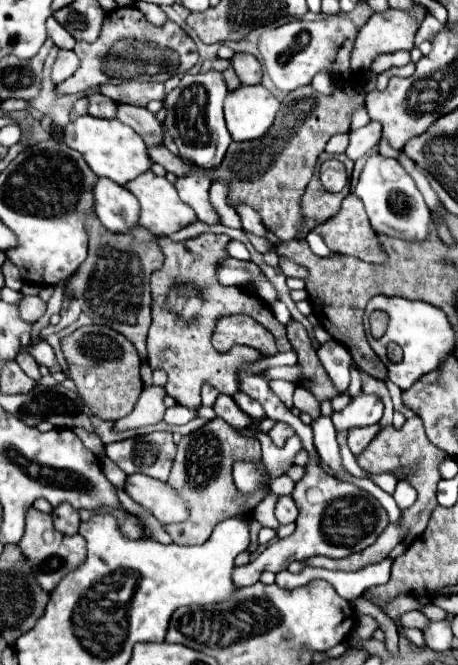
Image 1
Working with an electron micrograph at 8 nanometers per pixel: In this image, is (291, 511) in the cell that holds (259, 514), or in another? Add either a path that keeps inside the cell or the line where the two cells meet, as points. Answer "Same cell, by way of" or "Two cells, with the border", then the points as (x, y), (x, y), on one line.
Two cells, with the border (280, 496), (278, 502), (276, 503), (275, 509), (276, 519), (278, 519), (278, 523), (280, 523), (280, 525)

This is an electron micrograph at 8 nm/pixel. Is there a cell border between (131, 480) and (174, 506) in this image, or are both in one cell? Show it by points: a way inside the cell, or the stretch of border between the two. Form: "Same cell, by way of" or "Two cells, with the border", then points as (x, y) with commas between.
Same cell, by way of (144, 486)

